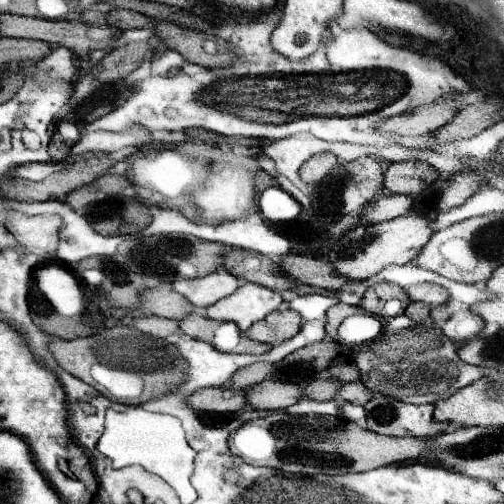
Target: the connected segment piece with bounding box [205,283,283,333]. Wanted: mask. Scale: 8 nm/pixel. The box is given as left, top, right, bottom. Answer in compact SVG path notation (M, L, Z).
M245 283L229 297L207 307L205 317L215 321L233 321L241 333L245 333L255 321L261 321L269 313L277 311L283 297L267 287Z

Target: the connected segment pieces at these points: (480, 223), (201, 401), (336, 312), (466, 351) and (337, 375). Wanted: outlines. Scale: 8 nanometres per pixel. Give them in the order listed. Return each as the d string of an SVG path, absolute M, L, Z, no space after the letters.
M485 215L485 217L471 217L471 219L465 219L461 223L455 223L447 229L441 229L441 231L435 231L433 237L421 247L421 255L417 255L415 259L415 265L417 267L423 267L423 269L429 269L429 271L435 271L451 281L459 281L459 283L483 283L489 279L491 271L495 271L497 263L495 261L489 261L485 257L477 257L477 253L473 251L473 237L479 229L483 229L485 225L491 225L493 221L501 219L501 215Z
M229 387L199 389L187 397L187 405L195 411L215 411L215 413L233 413L241 407L247 407L243 391Z
M343 303L333 305L333 307L329 309L329 313L327 313L327 323L325 323L327 335L329 335L331 339L335 339L335 337L337 337L337 327L339 327L339 323L341 323L345 317L355 315L355 313L363 313L363 311L361 311L359 307L353 307L353 305L343 305Z
M477 339L477 341L469 341L459 349L459 357L469 363L469 365L481 365L483 361L483 349L485 349L485 341Z
M343 363L343 365L331 365L327 369L327 375L341 381L341 383L347 383L347 381L355 381L359 379L359 369L351 363Z

